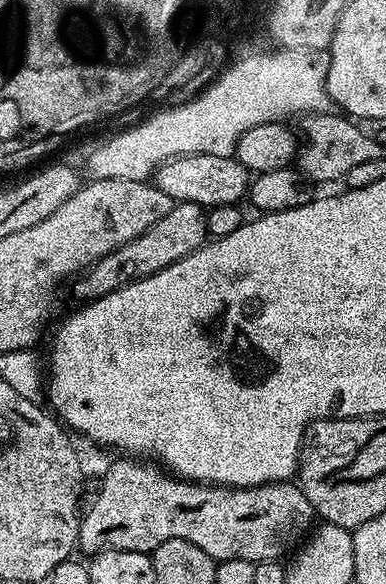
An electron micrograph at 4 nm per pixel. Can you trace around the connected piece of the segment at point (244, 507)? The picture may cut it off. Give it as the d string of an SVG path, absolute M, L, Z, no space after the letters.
M143 460L119 461L123 462L108 468L95 494L95 503L88 510L86 507L79 519L77 546L87 556L105 548L151 554L165 540L189 540L189 544L197 544L216 562L274 562L312 529L311 505L294 481L232 488L188 482Z

